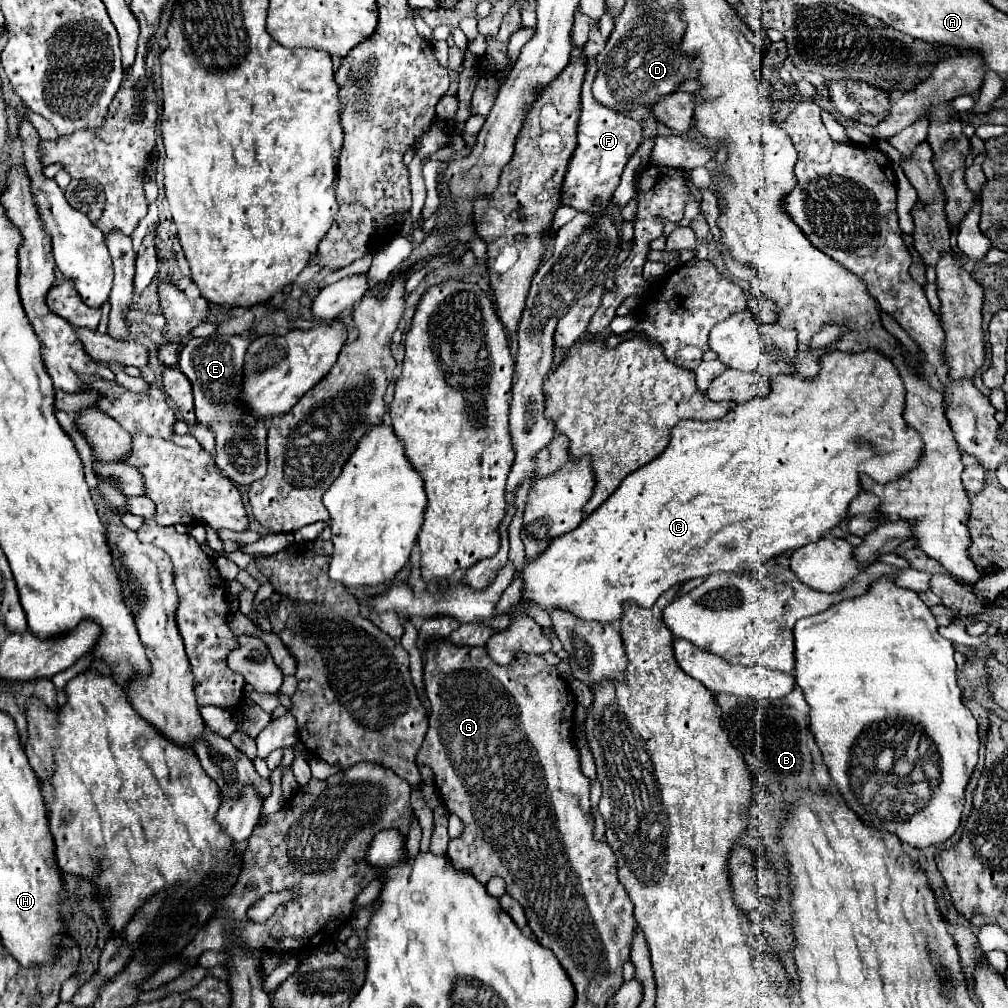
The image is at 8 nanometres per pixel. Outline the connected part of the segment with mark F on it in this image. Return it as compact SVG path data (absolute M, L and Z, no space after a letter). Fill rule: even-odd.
M586 56L586 78L582 84L582 114L578 120L578 148L570 160L564 184L562 184L562 204L570 204L576 210L600 210L608 204L612 192L616 190L622 170L630 156L642 142L640 122L604 108L592 96L594 82L594 56ZM594 198L600 198L600 206L594 204Z

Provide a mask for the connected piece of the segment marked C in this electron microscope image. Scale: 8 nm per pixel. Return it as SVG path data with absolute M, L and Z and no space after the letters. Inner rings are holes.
M870 350L858 352L858 354L828 352L828 354L822 356L820 374L812 382L804 380L800 376L792 376L792 374L788 374L788 376L778 374L778 376L772 378L770 394L766 394L762 398L748 400L746 404L738 404L734 410L730 410L720 420L710 420L710 422L704 422L704 420L680 420L674 426L674 430L672 430L672 438L670 438L668 448L658 458L654 458L648 466L642 466L642 468L634 470L634 474L630 474L618 486L618 490L600 508L596 508L590 516L586 516L578 528L574 528L568 534L556 536L552 540L552 544L544 552L540 552L534 560L526 560L520 572L508 560L508 564L496 574L496 578L482 590L470 588L468 584L456 584L456 586L446 586L442 592L436 592L436 594L422 592L420 596L416 596L414 590L408 586L408 582L402 580L402 582L394 582L386 592L366 598L364 604L368 608L372 608L374 612L394 610L402 620L406 620L406 618L410 620L414 616L424 616L424 618L450 616L450 618L456 618L460 624L484 624L484 626L494 628L496 632L506 630L510 626L510 622L512 622L512 614L524 612L528 602L536 604L538 608L542 608L546 612L552 610L552 608L558 608L558 610L572 612L576 618L582 618L582 620L594 620L594 622L602 622L602 624L612 624L612 622L616 622L622 616L622 604L626 600L636 600L642 608L650 608L662 592L666 592L668 588L672 588L676 584L688 582L692 578L706 578L706 576L710 576L714 572L734 572L734 574L754 572L756 566L766 564L766 562L778 558L780 554L792 552L792 550L796 550L796 548L800 548L800 546L804 546L808 542L814 542L824 532L828 532L834 526L838 526L846 518L846 514L848 514L848 504L860 492L860 474L862 472L872 476L876 482L886 484L890 480L896 480L898 476L902 476L908 470L912 470L918 464L918 460L922 456L922 438L902 418L902 410L904 410L904 406L902 406L904 392L902 390L904 390L904 386L900 384L900 376L894 370L894 364L888 358L884 358L880 352L870 352ZM514 576L520 576L520 580L522 580L522 598L520 598L520 602L524 606L520 602L516 602L514 606L510 606L510 610L498 612L496 604L498 604L502 592L512 584Z

